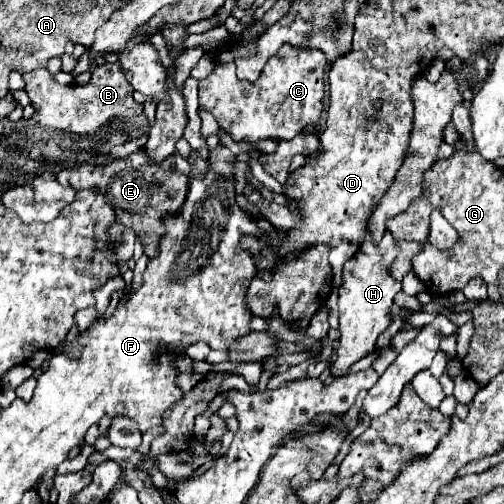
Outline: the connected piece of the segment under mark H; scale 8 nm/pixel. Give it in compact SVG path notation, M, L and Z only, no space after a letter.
M366 230L366 240L358 254L346 262L342 270L344 284L340 288L338 298L338 318L340 318L340 346L336 350L336 360L330 368L334 378L346 376L350 366L360 358L372 354L376 350L378 336L390 326L390 310L394 306L394 296L402 290L402 284L388 276L386 266L394 260L398 246L394 246L394 238L390 232L384 232L384 238L378 246L372 244L372 236Z

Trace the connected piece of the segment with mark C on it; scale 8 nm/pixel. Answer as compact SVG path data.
M256 38L252 40L234 40L232 44L224 44L218 48L214 56L214 70L208 78L200 80L198 90L200 90L200 106L206 108L218 122L220 130L228 132L232 140L242 140L256 144L258 140L272 138L272 140L292 140L296 134L300 134L306 126L312 126L320 120L320 114L324 110L324 98L326 98L326 76L328 76L328 60L322 50L308 50L300 48L296 50L294 46L282 46L264 66L260 78L256 82L248 80L238 80L234 72L234 62L236 58L244 56L254 56L256 52Z

